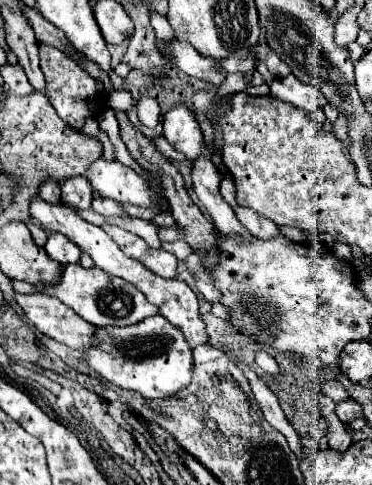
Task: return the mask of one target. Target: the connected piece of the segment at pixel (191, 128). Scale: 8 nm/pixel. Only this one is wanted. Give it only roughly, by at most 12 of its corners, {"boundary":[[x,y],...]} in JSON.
{"boundary":[[181,104],[163,116],[163,136],[189,160],[201,148],[201,128]]}

